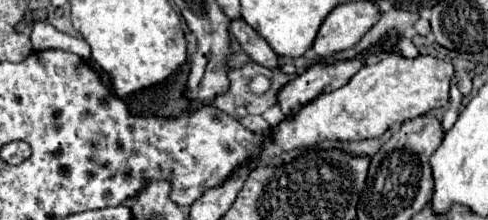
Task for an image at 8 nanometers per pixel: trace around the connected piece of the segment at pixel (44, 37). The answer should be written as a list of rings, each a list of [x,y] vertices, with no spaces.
[[[33,23],[31,31],[31,41],[35,51],[45,51],[45,49],[63,49],[69,53],[79,55],[81,59],[89,61],[91,59],[91,47],[87,47],[87,41],[81,37],[71,37],[67,33],[57,31],[49,23]]]

